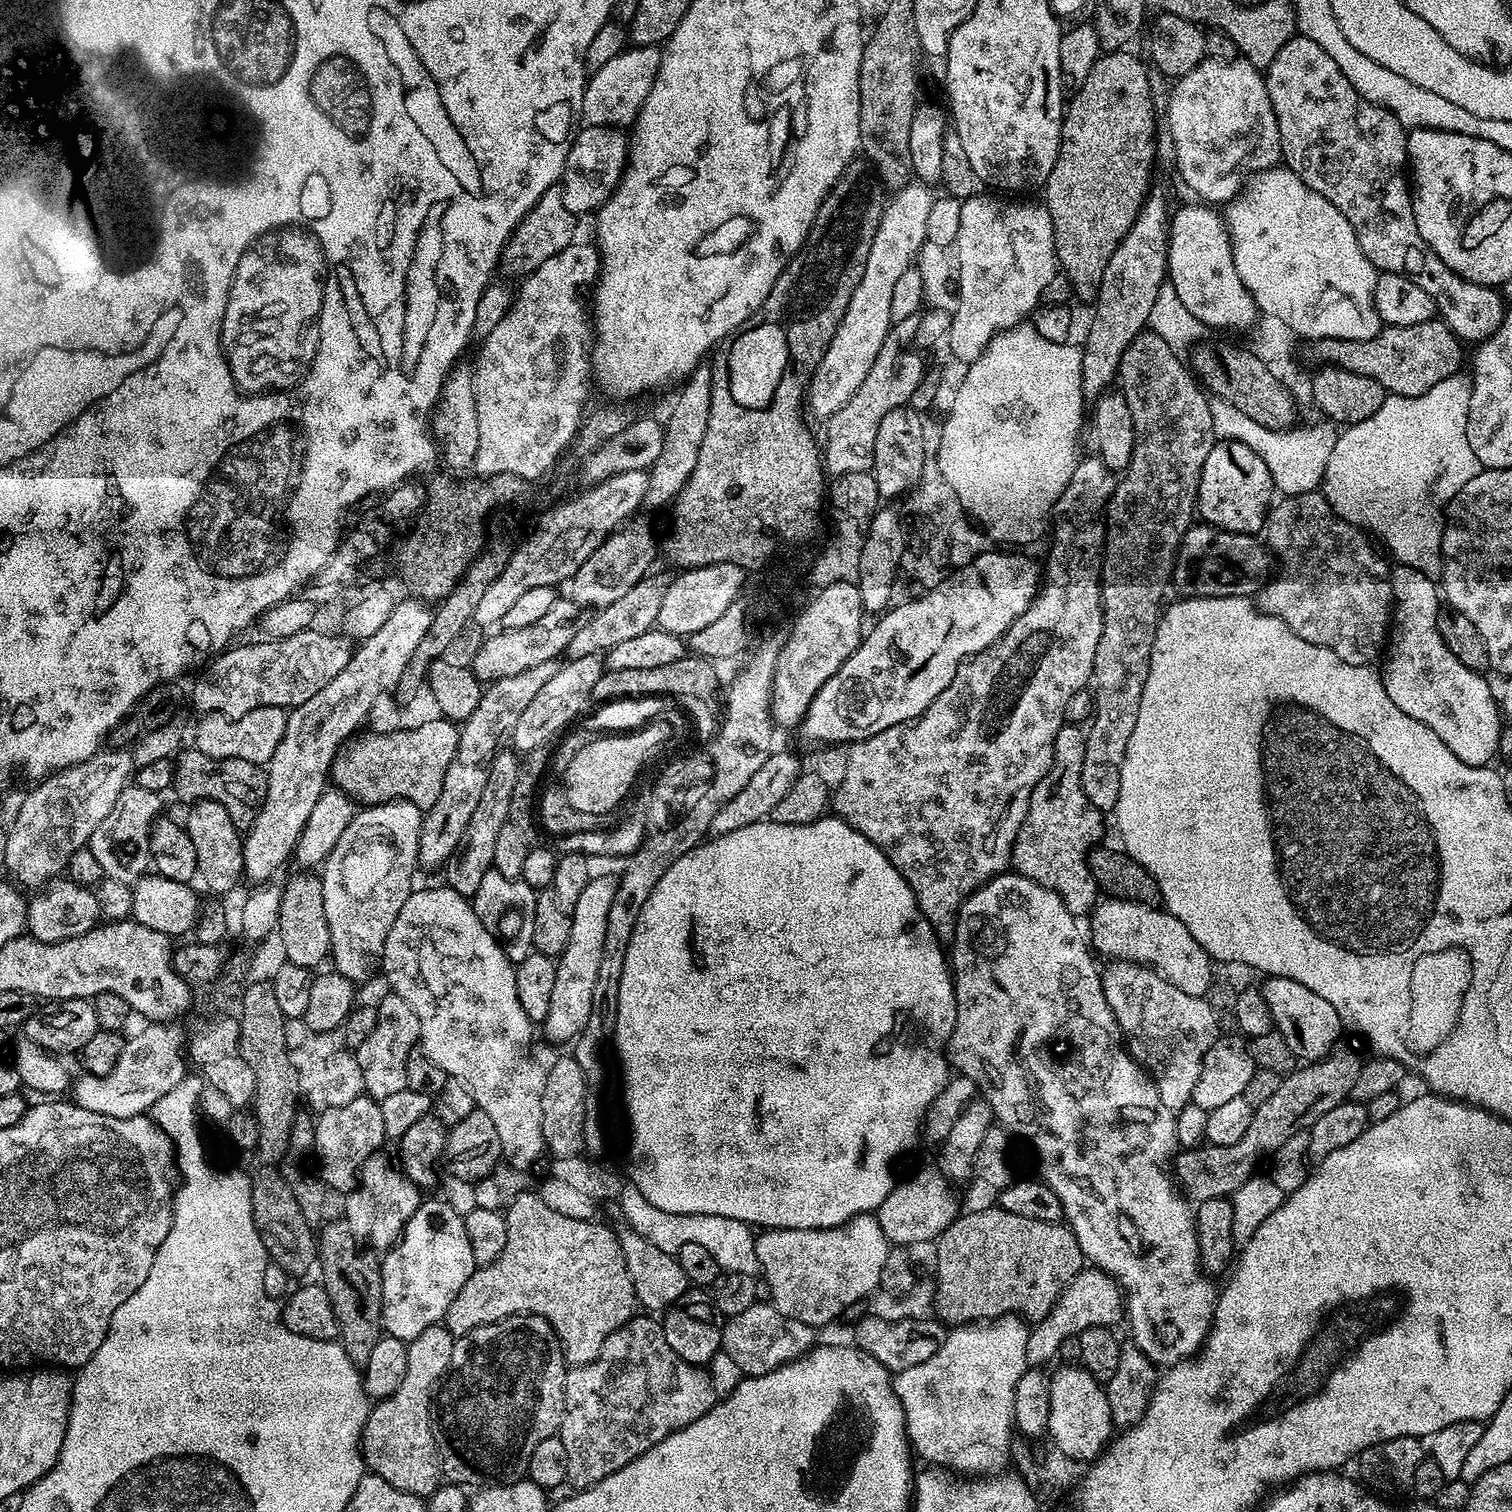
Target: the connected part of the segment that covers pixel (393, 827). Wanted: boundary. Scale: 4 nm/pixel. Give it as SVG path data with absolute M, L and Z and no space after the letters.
M390 800L386 804L361 807L350 826L342 830L338 846L334 846L324 859L320 881L322 902L326 902L326 924L330 926L330 960L336 963L333 964L335 971L357 986L363 985L363 980L370 979L375 972L377 975L384 958L386 934L390 934L390 926L394 926L394 918L398 918L402 902L406 902L414 890L412 875L418 872L421 819L422 810L408 800Z

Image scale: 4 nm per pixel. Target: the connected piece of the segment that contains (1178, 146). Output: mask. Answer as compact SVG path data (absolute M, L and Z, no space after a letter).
M1206 58L1198 66L1194 66L1194 70L1190 70L1185 76L1179 77L1173 84L1176 85L1173 86L1172 93L1168 96L1168 124L1166 124L1166 130L1174 142L1174 154L1176 155L1174 168L1177 168L1177 170L1180 171L1180 176L1184 179L1185 186L1196 195L1193 197L1199 198L1201 201L1207 202L1212 206L1227 205L1228 201L1236 197L1240 193L1241 188L1244 187L1246 183L1246 174L1264 172L1268 168L1281 163L1282 153L1280 150L1278 122L1274 118L1272 103L1266 94L1266 86L1264 85L1261 69L1255 68L1249 60L1237 58L1230 62L1222 62L1221 60Z

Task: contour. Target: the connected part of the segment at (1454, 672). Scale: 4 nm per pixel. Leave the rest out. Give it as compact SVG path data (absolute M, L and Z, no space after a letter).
M1397 563L1390 572L1390 586L1392 587L1392 602L1394 605L1394 619L1390 624L1390 643L1386 648L1388 661L1382 671L1382 690L1390 696L1390 701L1398 706L1410 718L1430 726L1442 742L1462 762L1475 768L1483 768L1493 763L1498 752L1498 740L1502 727L1502 717L1497 693L1494 688L1484 681L1481 673L1473 668L1462 666L1454 654L1442 642L1442 634L1438 634L1436 625L1436 610L1441 607L1442 596L1438 591L1438 584L1433 577L1422 570L1414 570L1410 566Z

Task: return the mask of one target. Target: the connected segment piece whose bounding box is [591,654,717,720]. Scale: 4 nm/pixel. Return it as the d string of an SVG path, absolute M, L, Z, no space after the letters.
M686 654L678 662L669 662L666 666L654 666L651 670L605 670L594 682L591 699L599 702L618 698L639 698L642 694L654 694L664 697L668 694L679 694L684 700L683 707L702 719L712 716L712 707L716 704L716 668L717 665L695 654Z

